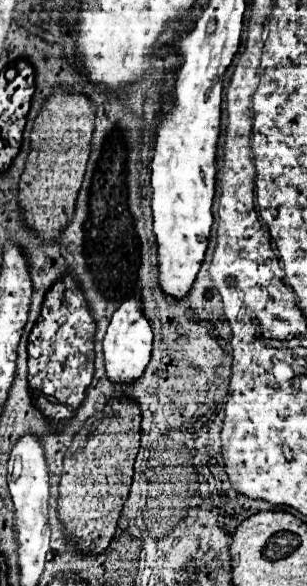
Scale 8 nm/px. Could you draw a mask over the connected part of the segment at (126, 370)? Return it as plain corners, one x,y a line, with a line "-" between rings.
139,297
125,299
119,311
115,311
115,315
111,317
111,325
103,339
107,379
111,383
135,383
145,373
145,367
151,359
151,341
153,341
153,331
139,307

